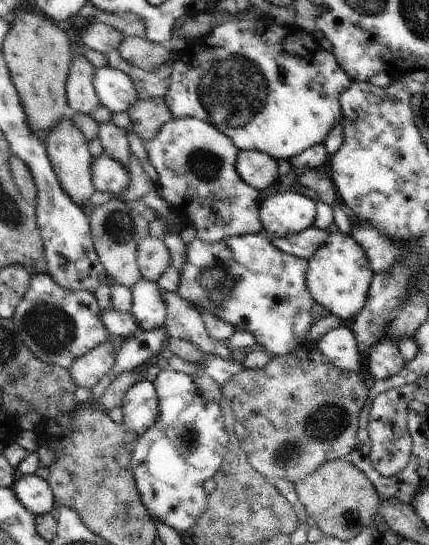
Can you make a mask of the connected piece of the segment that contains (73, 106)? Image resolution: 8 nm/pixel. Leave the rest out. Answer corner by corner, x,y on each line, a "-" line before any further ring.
75,55
66,82
70,113
92,116
100,107
101,103
92,83
95,71
95,67
84,56

